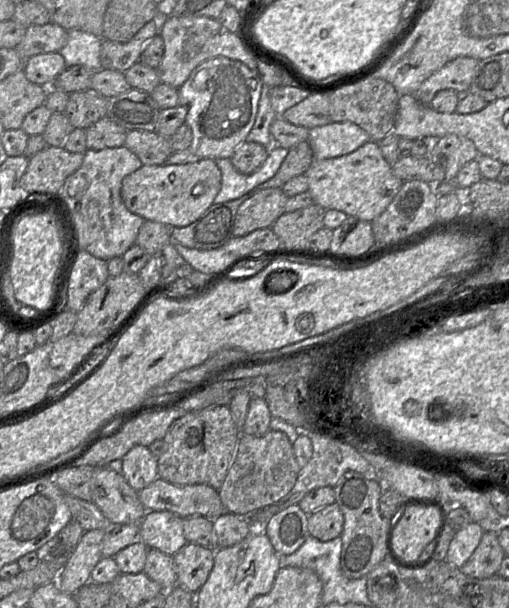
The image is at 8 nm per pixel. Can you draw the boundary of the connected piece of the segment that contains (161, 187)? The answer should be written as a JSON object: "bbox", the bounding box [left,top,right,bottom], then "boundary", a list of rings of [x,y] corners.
{"bbox":[121,158,221,228],"boundary":[[[212,158],[185,164],[142,165],[123,179],[121,197],[129,211],[145,220],[160,222],[170,228],[185,227],[214,203],[221,180],[221,170]]]}

